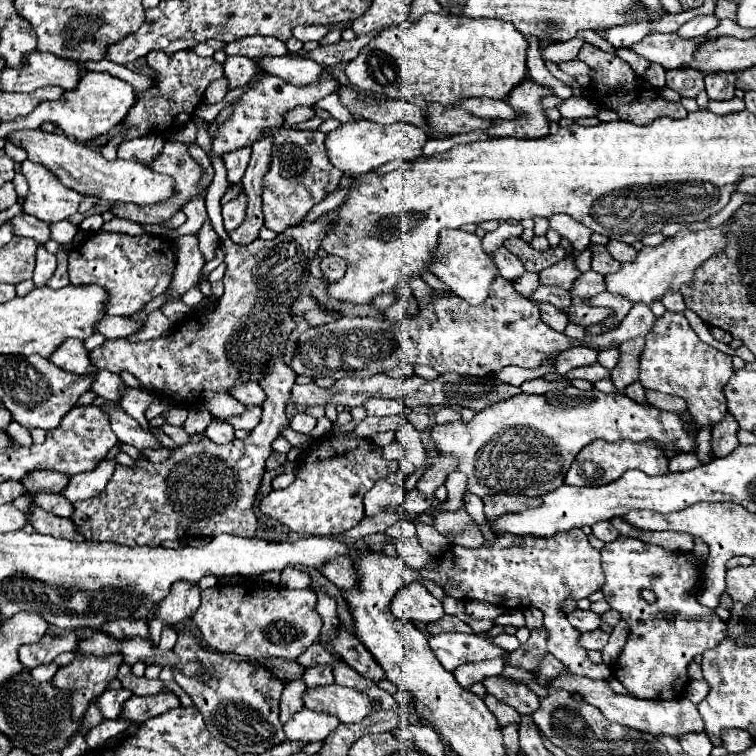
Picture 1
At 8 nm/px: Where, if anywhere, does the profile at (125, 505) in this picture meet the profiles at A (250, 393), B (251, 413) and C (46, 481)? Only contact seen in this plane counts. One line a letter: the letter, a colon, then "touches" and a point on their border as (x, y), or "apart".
A: touches (263, 392)
B: touches (259, 421)
C: apart

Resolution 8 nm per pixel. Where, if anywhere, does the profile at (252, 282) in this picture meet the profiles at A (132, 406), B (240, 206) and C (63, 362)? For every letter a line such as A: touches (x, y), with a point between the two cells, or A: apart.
A: touches (150, 391)
B: touches (223, 219)
C: touches (91, 360)

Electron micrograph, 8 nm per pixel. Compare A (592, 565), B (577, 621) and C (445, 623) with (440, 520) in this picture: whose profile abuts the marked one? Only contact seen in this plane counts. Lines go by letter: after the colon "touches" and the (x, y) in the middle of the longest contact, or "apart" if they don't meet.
A: touches (469, 547)
B: apart
C: apart

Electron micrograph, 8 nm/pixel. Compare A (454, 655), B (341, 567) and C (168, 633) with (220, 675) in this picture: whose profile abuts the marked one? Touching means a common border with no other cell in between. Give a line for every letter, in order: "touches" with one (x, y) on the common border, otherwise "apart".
A: apart
B: apart
C: touches (176, 642)

